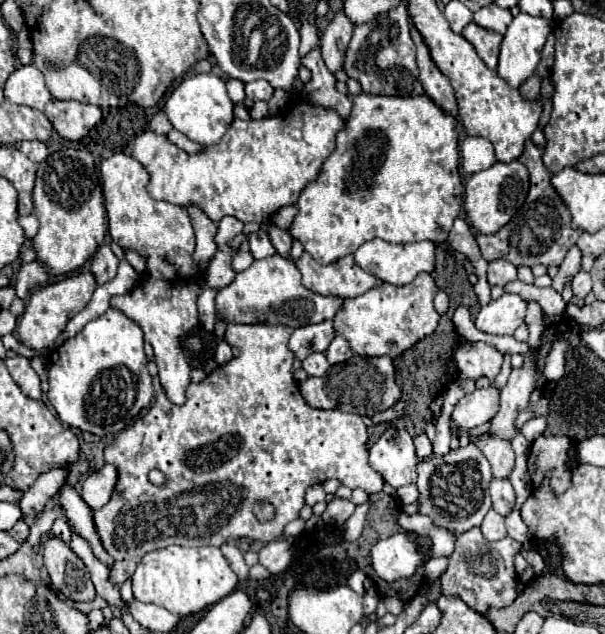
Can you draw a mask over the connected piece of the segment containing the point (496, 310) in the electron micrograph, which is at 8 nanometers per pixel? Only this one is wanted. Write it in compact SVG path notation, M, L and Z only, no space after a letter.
M504 293L500 299L482 307L474 325L490 335L514 335L516 327L524 323L526 305L520 295Z

